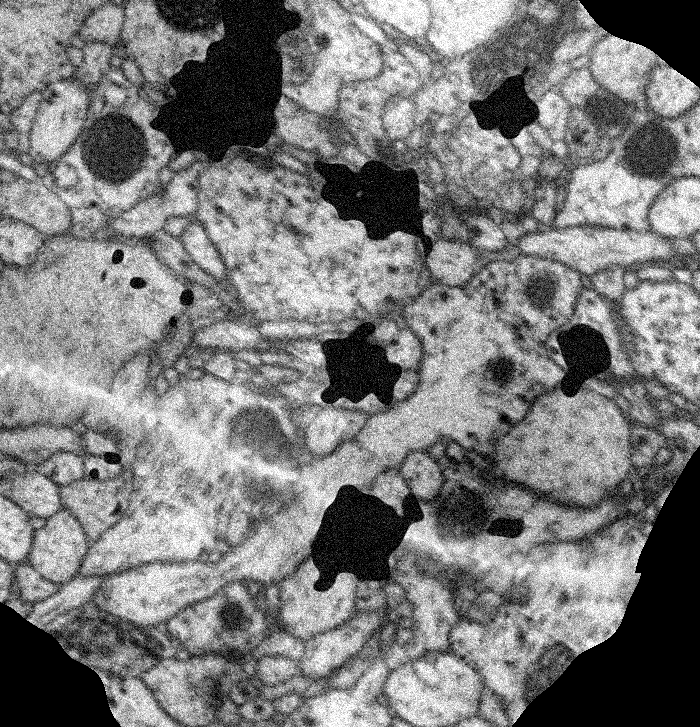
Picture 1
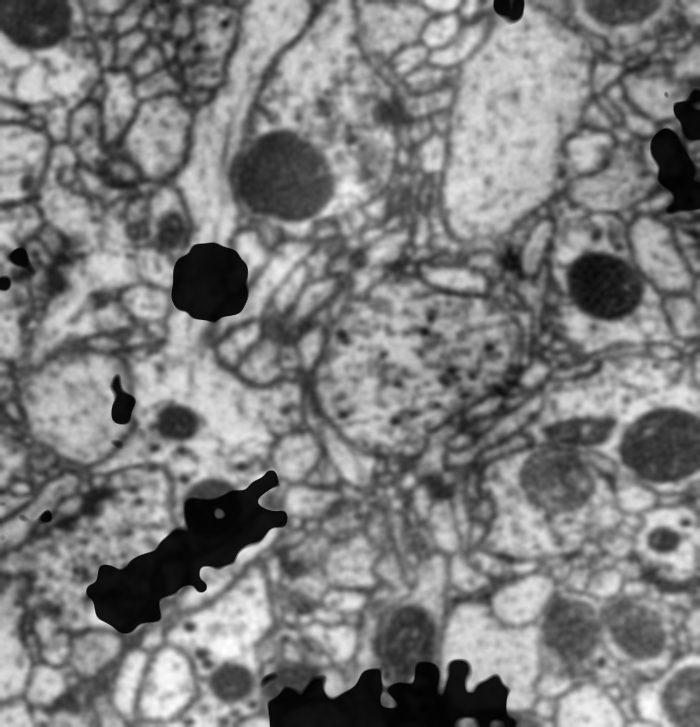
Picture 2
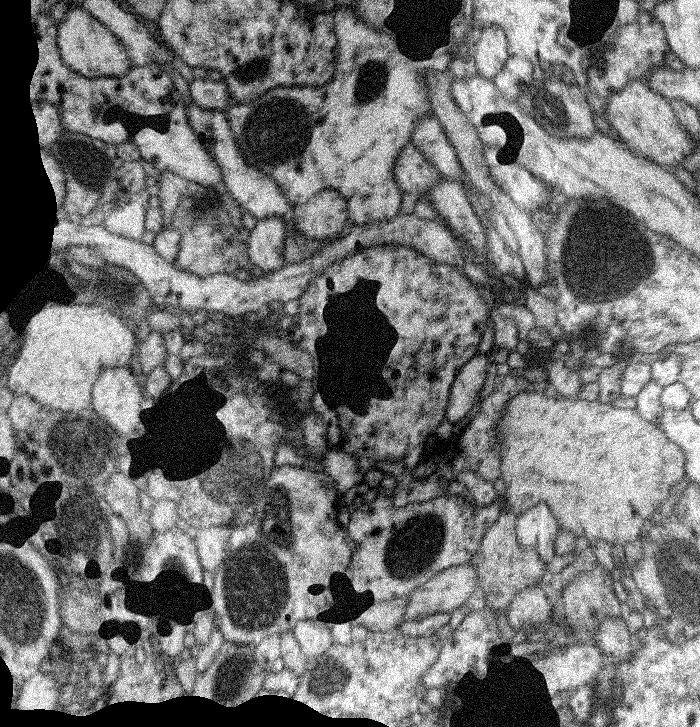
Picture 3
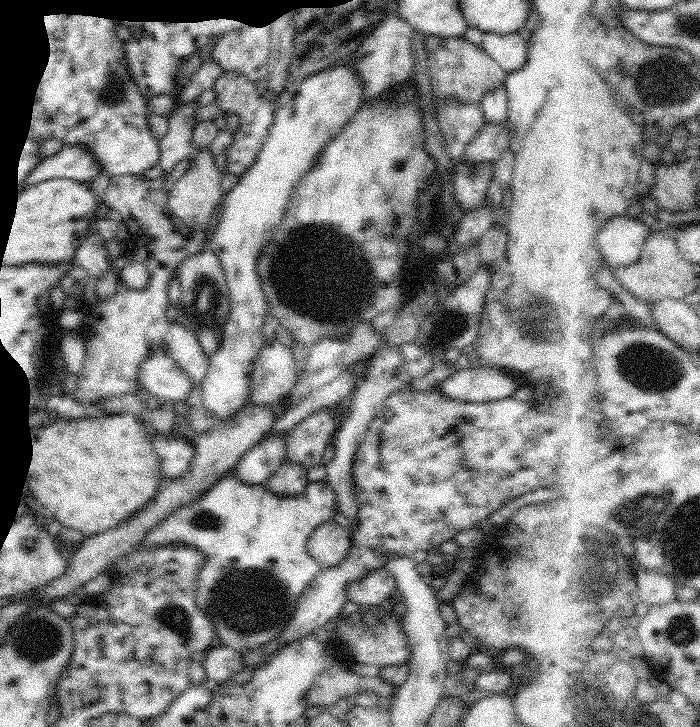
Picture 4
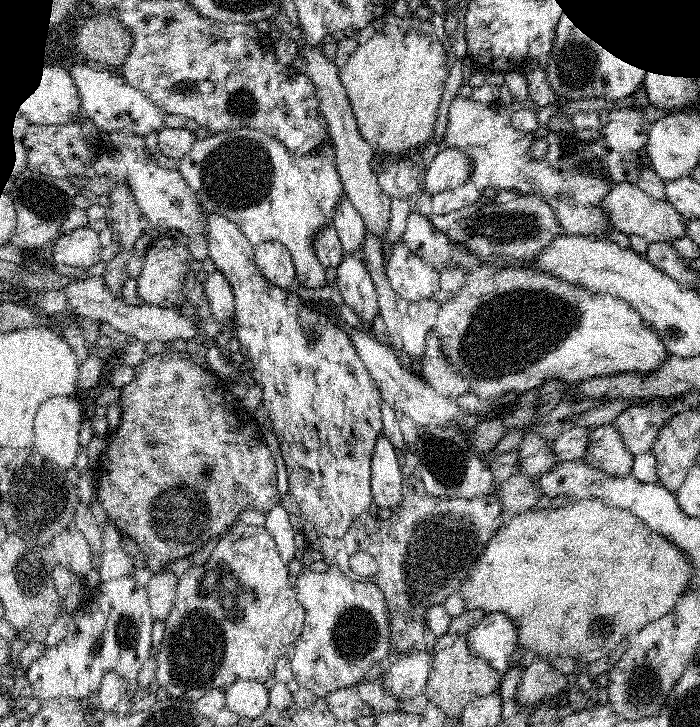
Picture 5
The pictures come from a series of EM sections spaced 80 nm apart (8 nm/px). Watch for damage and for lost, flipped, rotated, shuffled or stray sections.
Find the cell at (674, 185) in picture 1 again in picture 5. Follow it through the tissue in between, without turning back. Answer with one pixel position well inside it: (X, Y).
(43, 94)

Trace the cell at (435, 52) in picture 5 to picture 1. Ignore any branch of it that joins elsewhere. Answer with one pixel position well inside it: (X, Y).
(571, 447)

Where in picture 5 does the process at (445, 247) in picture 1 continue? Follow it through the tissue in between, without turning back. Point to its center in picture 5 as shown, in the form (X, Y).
(275, 264)

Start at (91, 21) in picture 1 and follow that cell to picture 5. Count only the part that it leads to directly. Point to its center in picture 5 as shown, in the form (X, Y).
(250, 699)

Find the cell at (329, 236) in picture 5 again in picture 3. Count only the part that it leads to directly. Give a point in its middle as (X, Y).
(413, 176)

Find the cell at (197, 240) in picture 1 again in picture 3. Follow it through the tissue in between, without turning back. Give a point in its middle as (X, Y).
(464, 394)

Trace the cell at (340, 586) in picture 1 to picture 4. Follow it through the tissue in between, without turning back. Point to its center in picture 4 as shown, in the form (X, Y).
(195, 195)

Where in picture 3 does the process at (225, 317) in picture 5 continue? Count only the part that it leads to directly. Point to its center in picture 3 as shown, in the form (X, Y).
(265, 250)

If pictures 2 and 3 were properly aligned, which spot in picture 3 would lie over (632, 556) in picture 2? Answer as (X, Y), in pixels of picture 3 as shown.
(151, 538)

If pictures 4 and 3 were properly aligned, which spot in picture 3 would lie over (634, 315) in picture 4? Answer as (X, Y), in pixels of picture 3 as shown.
(470, 536)

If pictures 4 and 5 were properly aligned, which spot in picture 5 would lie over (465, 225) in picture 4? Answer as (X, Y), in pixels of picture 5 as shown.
(552, 454)

